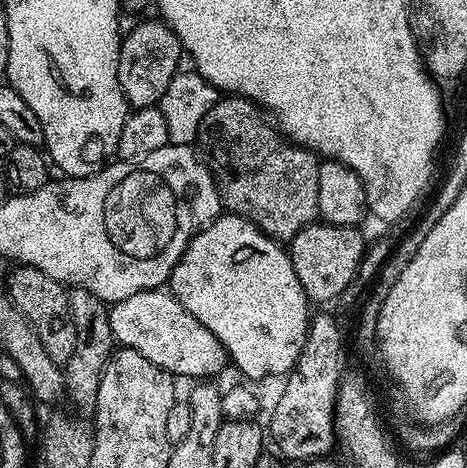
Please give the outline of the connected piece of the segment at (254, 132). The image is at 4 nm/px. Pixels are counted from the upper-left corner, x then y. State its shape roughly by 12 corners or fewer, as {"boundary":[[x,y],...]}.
{"boundary":[[252,100],[198,143],[220,202],[277,241],[317,218],[320,168]]}

